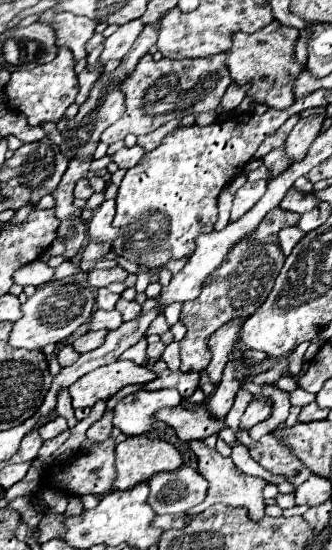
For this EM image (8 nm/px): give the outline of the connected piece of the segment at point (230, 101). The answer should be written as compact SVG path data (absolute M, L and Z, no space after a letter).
M232 81L232 83L228 85L224 97L222 97L222 107L224 107L224 111L234 111L234 109L242 103L244 97L246 97L246 85L238 85L238 83Z

